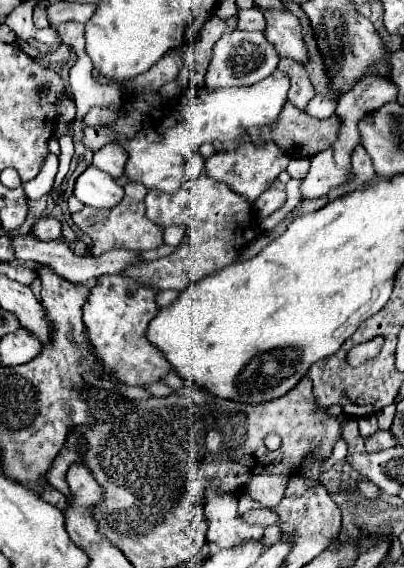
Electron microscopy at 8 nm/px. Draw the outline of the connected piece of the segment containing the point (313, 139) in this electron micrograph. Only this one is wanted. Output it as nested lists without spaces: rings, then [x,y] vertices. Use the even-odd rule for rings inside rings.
[[[285,102],[277,122],[263,126],[263,128],[249,128],[247,134],[253,142],[265,142],[271,140],[277,146],[281,146],[291,158],[313,158],[313,154],[319,154],[321,150],[325,150],[325,146],[333,144],[333,138],[337,138],[337,130],[339,130],[339,122],[335,116],[327,118],[327,120],[317,120],[313,116],[309,116],[305,110],[297,110],[291,102]]]

